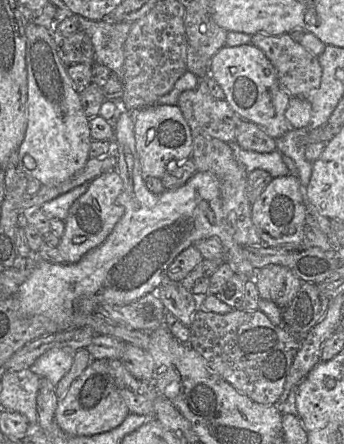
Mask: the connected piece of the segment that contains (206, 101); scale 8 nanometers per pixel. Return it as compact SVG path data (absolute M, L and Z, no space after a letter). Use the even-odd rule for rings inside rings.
M204 78L195 89L183 91L177 106L187 121L192 134L207 135L224 142L235 142L235 131L242 120L225 99L212 97Z

